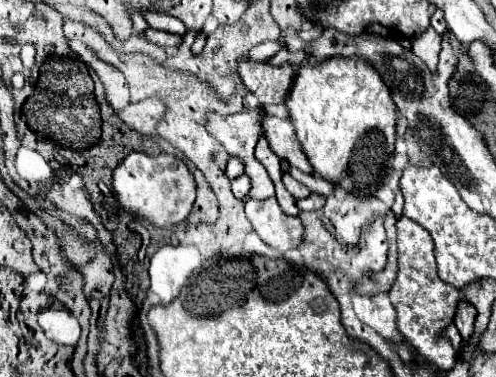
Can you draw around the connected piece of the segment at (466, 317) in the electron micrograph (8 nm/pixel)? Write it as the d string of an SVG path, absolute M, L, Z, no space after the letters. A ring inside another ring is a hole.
M460 301L456 307L456 315L454 315L454 325L458 327L460 335L462 335L462 343L468 345L468 339L474 333L474 319L476 319L476 309L468 303L468 301Z

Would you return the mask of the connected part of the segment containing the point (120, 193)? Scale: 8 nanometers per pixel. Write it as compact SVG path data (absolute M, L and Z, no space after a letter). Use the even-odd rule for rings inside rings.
M130 153L114 169L112 193L124 213L146 219L154 227L168 227L186 221L196 199L196 183L182 159L176 155L160 153L156 157L148 157L146 153Z

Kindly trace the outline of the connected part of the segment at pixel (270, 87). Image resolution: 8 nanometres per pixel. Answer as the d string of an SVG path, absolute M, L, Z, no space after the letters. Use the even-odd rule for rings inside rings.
M240 61L238 73L248 91L252 91L262 105L284 103L294 81L290 65L270 67L264 61Z

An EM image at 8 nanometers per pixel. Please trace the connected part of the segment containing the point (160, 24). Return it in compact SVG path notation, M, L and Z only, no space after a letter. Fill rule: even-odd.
M142 11L142 17L150 25L150 29L166 31L166 33L176 33L176 35L184 35L186 33L186 27L178 19L166 15L166 13L160 13L160 11Z

